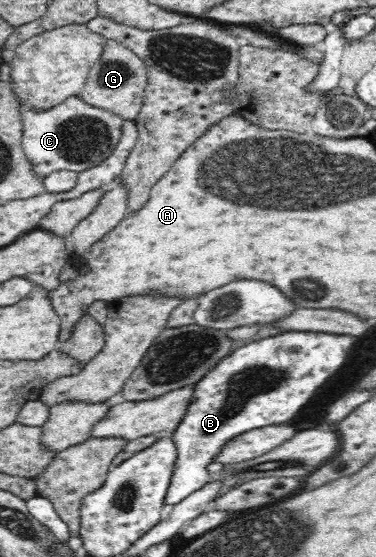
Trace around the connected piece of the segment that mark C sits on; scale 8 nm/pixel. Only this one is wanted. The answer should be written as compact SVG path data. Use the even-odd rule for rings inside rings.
M80 95L70 96L53 108L24 108L22 121L24 152L30 163L34 165L34 171L42 177L55 171L80 173L99 166L119 144L126 124L118 114L87 104Z

